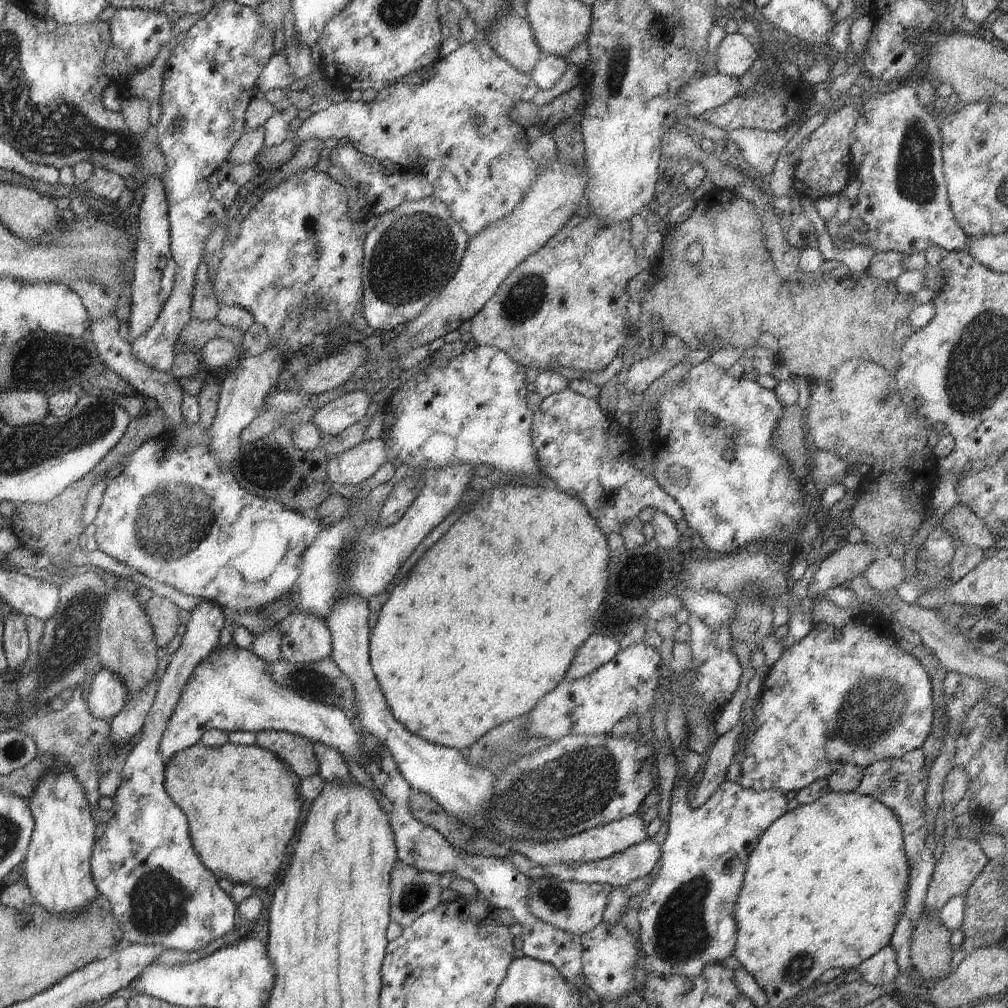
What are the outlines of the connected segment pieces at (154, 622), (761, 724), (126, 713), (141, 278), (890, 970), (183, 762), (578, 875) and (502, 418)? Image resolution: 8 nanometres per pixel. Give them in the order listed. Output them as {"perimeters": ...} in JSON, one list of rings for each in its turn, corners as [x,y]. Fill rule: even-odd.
{"perimeters":[[[[155,595],[144,605],[158,647],[164,648],[176,636],[180,626],[178,608],[170,599]]],[[[858,609],[856,616],[846,626],[836,628],[836,626],[828,626],[828,624],[815,624],[802,640],[783,651],[778,660],[770,667],[768,678],[764,678],[766,682],[764,682],[764,686],[761,686],[764,690],[760,690],[762,694],[759,694],[756,702],[755,718],[745,742],[744,759],[741,760],[742,774],[737,781],[741,787],[755,791],[774,789],[784,794],[798,792],[810,786],[815,780],[827,779],[834,770],[832,768],[834,762],[838,765],[850,762],[850,764],[865,769],[873,762],[887,758],[900,758],[911,750],[922,748],[932,728],[935,707],[932,693],[934,680],[932,673],[927,673],[916,657],[900,648],[891,625],[889,621],[884,620],[875,612]]],[[[156,680],[148,686],[148,690],[144,690],[144,694],[136,694],[129,698],[126,706],[108,723],[111,726],[111,733],[108,740],[114,746],[124,746],[130,744],[131,741],[141,732],[144,718],[152,706],[156,694]]],[[[150,178],[142,184],[145,188],[143,203],[139,206],[137,244],[135,248],[134,274],[131,286],[131,315],[128,319],[130,344],[138,337],[144,336],[157,322],[163,302],[160,298],[163,268],[171,256],[171,234],[169,223],[169,206],[163,180]]],[[[890,944],[879,950],[874,956],[859,964],[858,972],[862,974],[861,980],[872,985],[887,985],[895,982],[898,976],[896,951]]],[[[262,731],[255,735],[256,745],[252,746],[228,742],[215,749],[196,743],[178,751],[166,762],[164,788],[186,815],[194,850],[204,866],[218,879],[226,878],[236,885],[264,888],[270,886],[280,872],[286,848],[296,834],[305,801],[299,791],[300,781],[317,774],[319,760],[313,751],[313,742],[299,734]]],[[[648,838],[638,844],[628,847],[626,850],[613,854],[607,859],[587,863],[570,863],[569,865],[550,865],[549,867],[544,868],[549,872],[547,876],[554,879],[560,879],[561,881],[600,883],[612,885],[614,888],[626,888],[630,882],[648,876],[648,874],[654,870],[656,862],[660,859],[661,847],[657,842],[654,842],[654,839]]],[[[477,346],[473,350],[482,358],[464,358],[462,354],[454,360],[452,366],[436,370],[430,368],[428,374],[415,371],[391,398],[392,409],[384,421],[380,438],[392,448],[394,456],[399,456],[404,464],[418,472],[430,467],[488,464],[498,476],[504,472],[509,472],[512,478],[516,474],[544,476],[537,465],[536,449],[532,446],[534,412],[529,409],[527,400],[529,391],[526,389],[526,368],[496,347]]]]}

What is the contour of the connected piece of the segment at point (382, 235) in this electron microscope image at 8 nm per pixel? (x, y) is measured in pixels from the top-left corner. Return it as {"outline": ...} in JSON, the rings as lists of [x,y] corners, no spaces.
{"outline":[[[434,195],[382,213],[363,244],[362,315],[371,330],[394,330],[416,318],[456,274],[470,239]]]}

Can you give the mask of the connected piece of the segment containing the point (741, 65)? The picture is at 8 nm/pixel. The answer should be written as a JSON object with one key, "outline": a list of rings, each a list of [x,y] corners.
{"outline":[[[741,33],[727,34],[716,49],[716,73],[739,79],[760,55],[746,36]]]}

